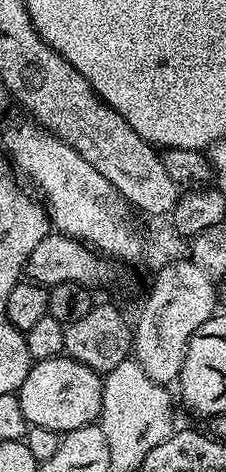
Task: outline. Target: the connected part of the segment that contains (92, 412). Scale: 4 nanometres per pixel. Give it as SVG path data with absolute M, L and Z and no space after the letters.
M40 359L32 362L17 394L21 413L25 413L28 425L66 433L98 420L103 396L103 375L76 359Z

